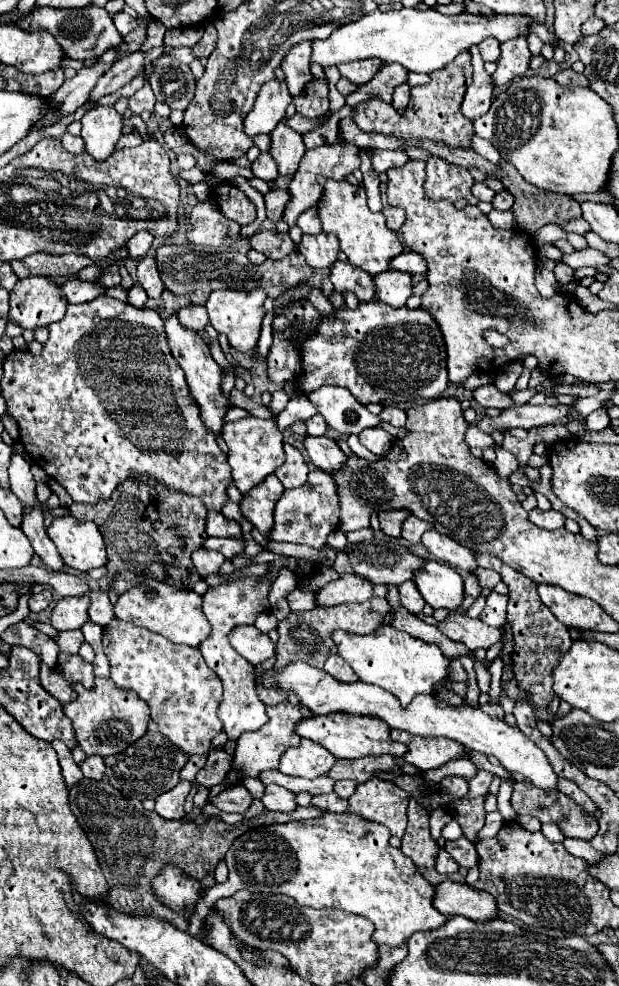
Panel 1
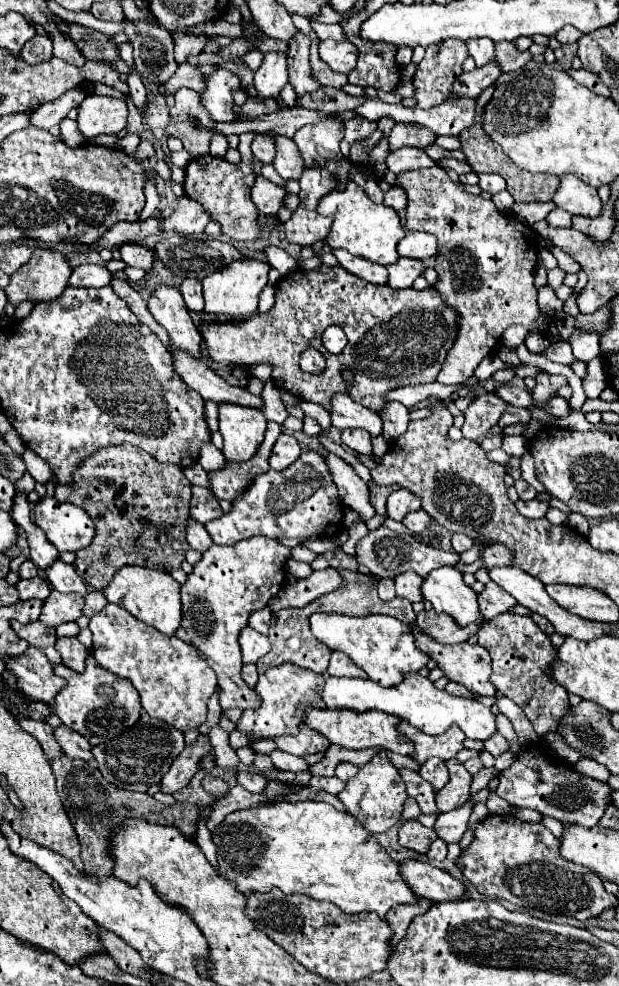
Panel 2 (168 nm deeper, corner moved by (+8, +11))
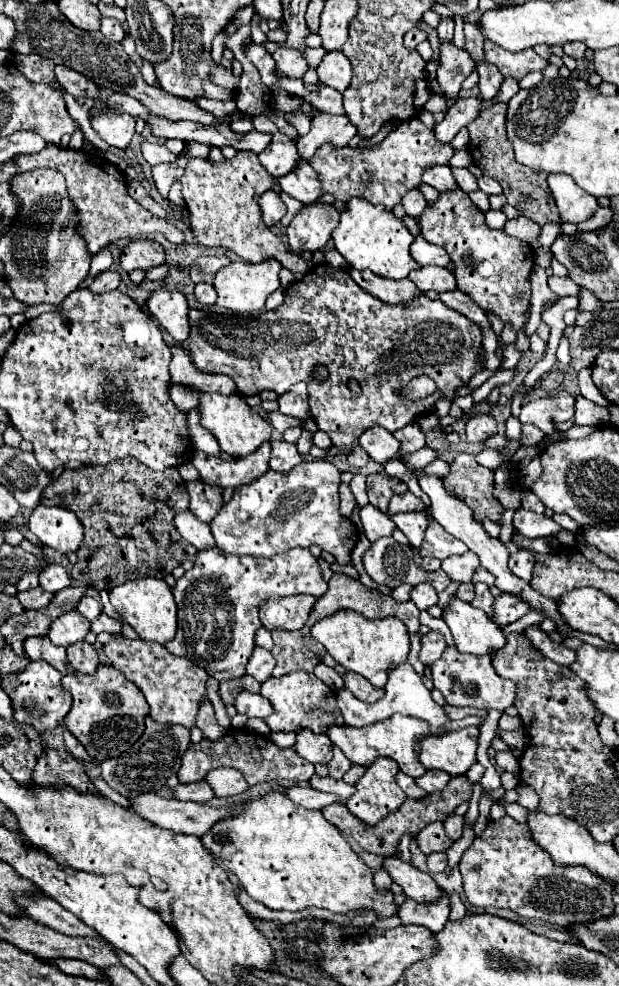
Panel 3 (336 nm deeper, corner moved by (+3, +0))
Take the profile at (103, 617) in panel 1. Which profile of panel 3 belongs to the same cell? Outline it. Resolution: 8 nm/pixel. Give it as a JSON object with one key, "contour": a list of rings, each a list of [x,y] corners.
{"contour":[[[102,612],[98,618],[94,618],[94,620],[90,622],[90,630],[92,630],[94,634],[100,634],[100,632],[108,632],[108,634],[120,632],[120,622],[114,620],[114,618],[110,618],[110,616],[106,616],[106,614]]]}

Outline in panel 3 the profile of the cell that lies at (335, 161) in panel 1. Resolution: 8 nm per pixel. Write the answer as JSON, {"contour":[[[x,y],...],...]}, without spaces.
{"contour":[[[320,114],[312,120],[312,128],[306,136],[296,140],[298,154],[302,160],[310,160],[318,146],[322,144],[334,144],[334,148],[346,146],[356,134],[356,128],[350,124],[348,116],[332,116],[332,114]]]}

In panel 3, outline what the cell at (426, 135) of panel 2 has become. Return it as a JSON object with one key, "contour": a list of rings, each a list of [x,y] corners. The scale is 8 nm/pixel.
{"contour":[[[410,118],[398,124],[398,130],[390,132],[382,144],[360,152],[358,148],[332,148],[322,144],[310,160],[310,166],[318,172],[324,194],[332,194],[340,202],[348,202],[352,196],[368,200],[372,204],[382,204],[392,210],[402,196],[416,188],[422,180],[422,172],[434,164],[448,164],[454,150],[450,144],[438,144],[434,132],[426,128],[418,118]]]}

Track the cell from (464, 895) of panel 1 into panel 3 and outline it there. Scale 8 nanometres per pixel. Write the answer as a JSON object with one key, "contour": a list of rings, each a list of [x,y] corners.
{"contour":[[[396,856],[386,858],[384,868],[390,872],[392,880],[402,888],[406,898],[412,898],[416,902],[436,902],[438,896],[442,896],[442,892],[444,892],[432,880],[430,874],[414,868],[412,864],[398,860]]]}

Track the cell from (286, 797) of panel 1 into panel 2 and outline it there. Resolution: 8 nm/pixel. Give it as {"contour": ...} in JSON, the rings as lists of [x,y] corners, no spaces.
{"contour":[[[237,771],[237,783],[245,789],[249,789],[251,793],[261,793],[261,789],[265,787],[265,777],[263,775],[255,775],[253,771]]]}

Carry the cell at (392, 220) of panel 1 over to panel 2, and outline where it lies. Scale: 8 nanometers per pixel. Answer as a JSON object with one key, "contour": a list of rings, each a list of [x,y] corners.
{"contour":[[[391,187],[385,193],[385,205],[393,207],[395,211],[403,211],[407,207],[407,193],[401,187]]]}

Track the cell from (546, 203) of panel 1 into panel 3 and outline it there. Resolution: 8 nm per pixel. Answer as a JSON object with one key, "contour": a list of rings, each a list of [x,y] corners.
{"contour":[[[498,102],[492,108],[482,110],[480,116],[468,124],[468,132],[470,132],[468,150],[472,154],[472,162],[476,166],[480,164],[482,174],[492,176],[496,182],[500,182],[500,186],[504,188],[504,194],[508,198],[508,204],[514,206],[522,216],[534,220],[540,226],[544,226],[546,222],[558,222],[558,208],[554,204],[554,198],[550,196],[550,186],[546,184],[546,174],[520,166],[514,160],[512,146],[506,138],[504,122],[506,122],[506,104]]]}

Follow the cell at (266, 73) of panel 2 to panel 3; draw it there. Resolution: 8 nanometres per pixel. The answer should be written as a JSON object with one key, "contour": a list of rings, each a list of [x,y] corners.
{"contour":[[[282,46],[280,50],[276,50],[272,54],[274,62],[276,62],[276,76],[286,76],[286,78],[302,78],[308,70],[306,58],[292,48]]]}

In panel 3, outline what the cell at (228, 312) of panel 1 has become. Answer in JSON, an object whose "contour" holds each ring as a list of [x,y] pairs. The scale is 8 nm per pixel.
{"contour":[[[264,260],[262,264],[232,262],[224,266],[214,278],[214,288],[218,292],[216,306],[228,314],[262,314],[266,298],[280,288],[280,268],[282,264],[278,260]]]}

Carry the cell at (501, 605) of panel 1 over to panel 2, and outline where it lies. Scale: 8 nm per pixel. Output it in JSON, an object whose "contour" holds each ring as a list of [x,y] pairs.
{"contour":[[[493,581],[487,583],[485,591],[479,595],[479,609],[485,619],[493,619],[501,613],[507,613],[515,605],[517,605],[517,599],[513,599],[507,591],[497,587]]]}

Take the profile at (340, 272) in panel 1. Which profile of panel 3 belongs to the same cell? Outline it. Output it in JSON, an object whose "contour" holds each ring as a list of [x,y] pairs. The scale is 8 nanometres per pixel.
{"contour":[[[350,268],[348,272],[360,288],[364,288],[372,296],[384,300],[386,304],[400,304],[400,302],[408,302],[408,300],[420,296],[418,288],[408,278],[404,278],[404,280],[382,280],[382,276],[374,276],[372,272],[358,272],[354,268]]]}

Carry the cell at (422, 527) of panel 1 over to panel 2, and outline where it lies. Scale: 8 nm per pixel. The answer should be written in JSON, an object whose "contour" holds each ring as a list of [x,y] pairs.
{"contour":[[[397,489],[387,499],[387,515],[395,521],[401,521],[405,513],[421,509],[421,501],[407,489]]]}

